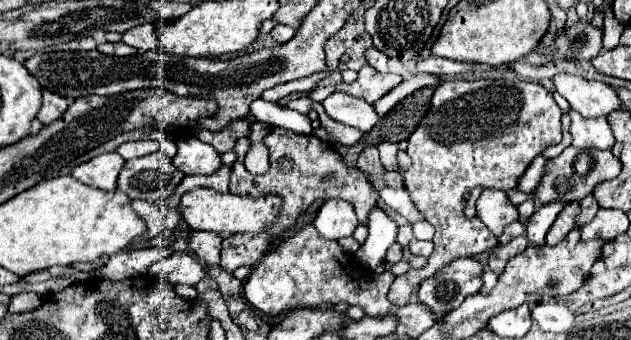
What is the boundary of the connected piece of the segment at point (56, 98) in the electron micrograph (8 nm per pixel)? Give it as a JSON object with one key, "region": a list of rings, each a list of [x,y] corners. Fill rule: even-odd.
{"region":[[[42,89],[42,107],[40,107],[36,119],[42,125],[50,125],[52,121],[56,121],[56,119],[62,117],[62,113],[66,111],[66,107],[68,107],[68,101],[64,97],[60,97],[60,95],[52,93],[52,91]]]}

